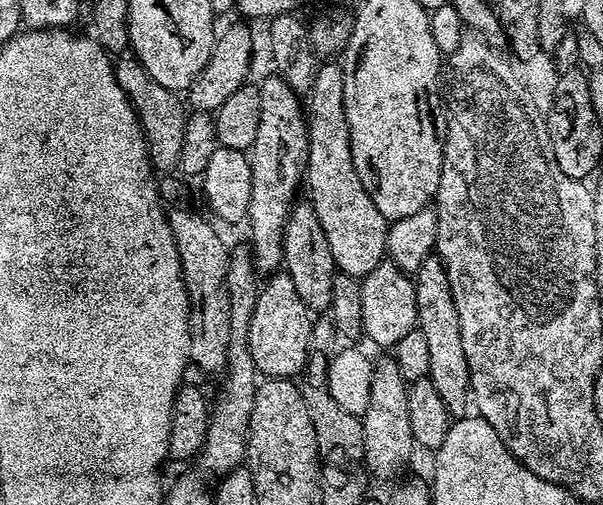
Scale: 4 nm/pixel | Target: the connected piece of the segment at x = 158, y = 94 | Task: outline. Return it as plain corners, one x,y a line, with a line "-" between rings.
131,53
117,58
114,66
118,85
122,85
132,108
136,110
136,116
140,118
140,128
144,131
144,139
148,143
148,156
152,158
153,168
160,173
172,173
172,170
175,172
180,166
182,133
188,120
186,110
184,111
185,100
177,92
166,89
166,85
158,85
158,81
154,81
154,77
146,73
139,59

